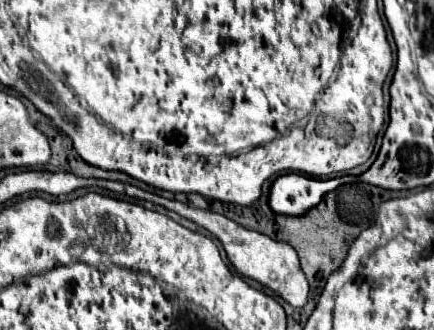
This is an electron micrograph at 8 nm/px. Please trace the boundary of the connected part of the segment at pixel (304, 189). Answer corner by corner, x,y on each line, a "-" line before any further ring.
281,175
269,191
269,207
277,215
303,215
315,207
324,195
350,183
350,175
319,181
305,175

